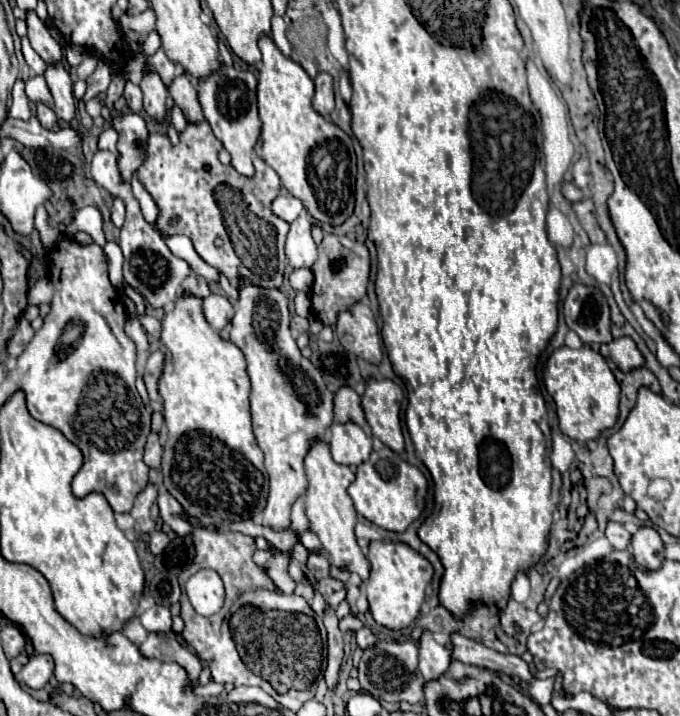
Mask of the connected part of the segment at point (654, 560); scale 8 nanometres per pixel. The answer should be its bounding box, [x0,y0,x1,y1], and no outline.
[630,526,664,570]

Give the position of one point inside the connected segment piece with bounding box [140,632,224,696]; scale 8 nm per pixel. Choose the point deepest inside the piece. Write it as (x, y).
(170, 647)

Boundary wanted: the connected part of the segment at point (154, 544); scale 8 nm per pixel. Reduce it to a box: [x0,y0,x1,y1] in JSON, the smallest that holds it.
[148,532,168,554]

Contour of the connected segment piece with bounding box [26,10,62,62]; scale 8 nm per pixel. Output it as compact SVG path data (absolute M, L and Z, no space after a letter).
M34 10L26 12L26 24L28 24L28 38L32 48L46 60L46 62L58 62L62 60L62 48L60 44L48 34L46 24L36 16Z

